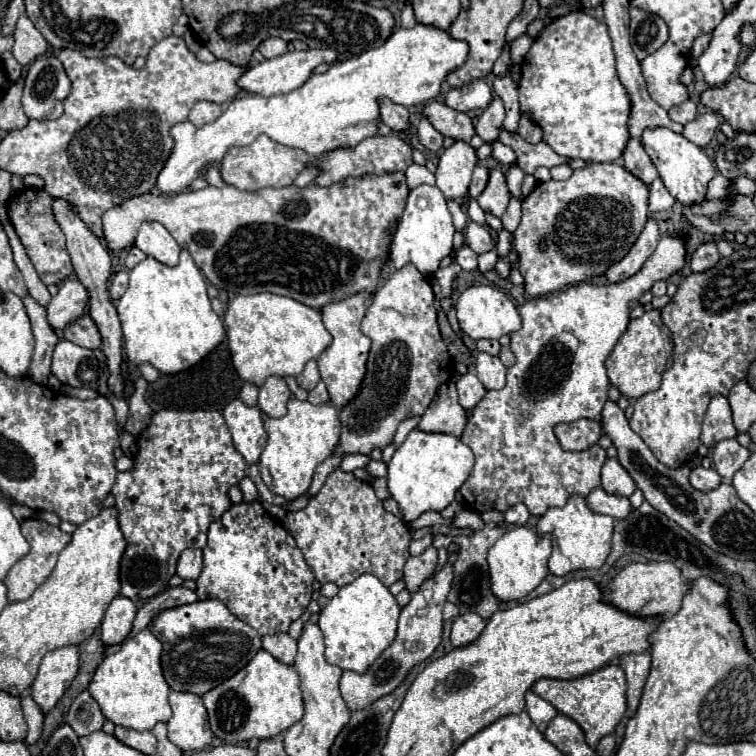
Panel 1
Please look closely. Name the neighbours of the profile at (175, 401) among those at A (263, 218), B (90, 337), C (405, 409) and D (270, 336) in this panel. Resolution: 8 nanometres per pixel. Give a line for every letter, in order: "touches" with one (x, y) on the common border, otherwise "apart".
A: apart
B: apart
C: apart
D: touches (232, 362)

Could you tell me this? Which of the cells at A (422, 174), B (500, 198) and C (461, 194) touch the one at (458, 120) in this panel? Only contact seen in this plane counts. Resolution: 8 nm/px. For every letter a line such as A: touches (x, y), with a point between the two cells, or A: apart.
A: apart
B: apart
C: touches (462, 140)

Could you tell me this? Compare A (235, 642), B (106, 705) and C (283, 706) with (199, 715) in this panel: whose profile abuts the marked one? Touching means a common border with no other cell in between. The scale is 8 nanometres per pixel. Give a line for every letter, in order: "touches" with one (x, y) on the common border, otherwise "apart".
A: touches (186, 691)
B: touches (170, 706)
C: touches (207, 716)

